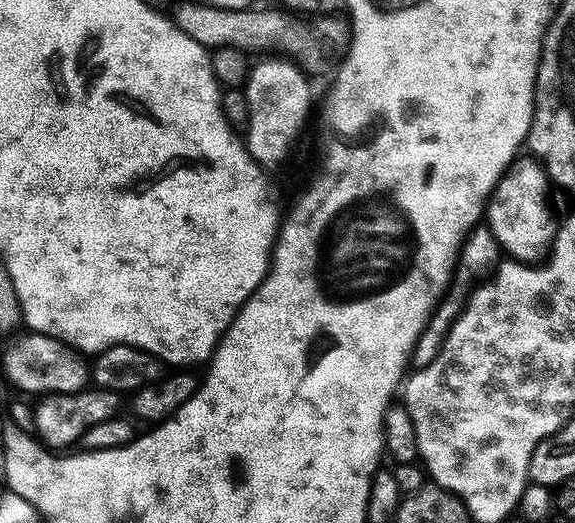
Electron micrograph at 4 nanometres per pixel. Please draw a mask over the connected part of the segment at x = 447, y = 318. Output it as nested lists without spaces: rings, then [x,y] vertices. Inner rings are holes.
[[[478,225],[470,231],[468,238],[465,239],[464,246],[461,247],[461,254],[457,260],[457,270],[452,284],[446,290],[444,299],[437,304],[437,309],[429,319],[429,324],[423,329],[419,341],[413,346],[411,363],[414,368],[426,367],[431,365],[431,361],[435,361],[441,343],[445,339],[445,334],[449,332],[449,328],[453,326],[457,316],[461,314],[467,296],[472,292],[478,281],[484,280],[498,266],[502,255],[503,252],[498,241],[488,226]]]

